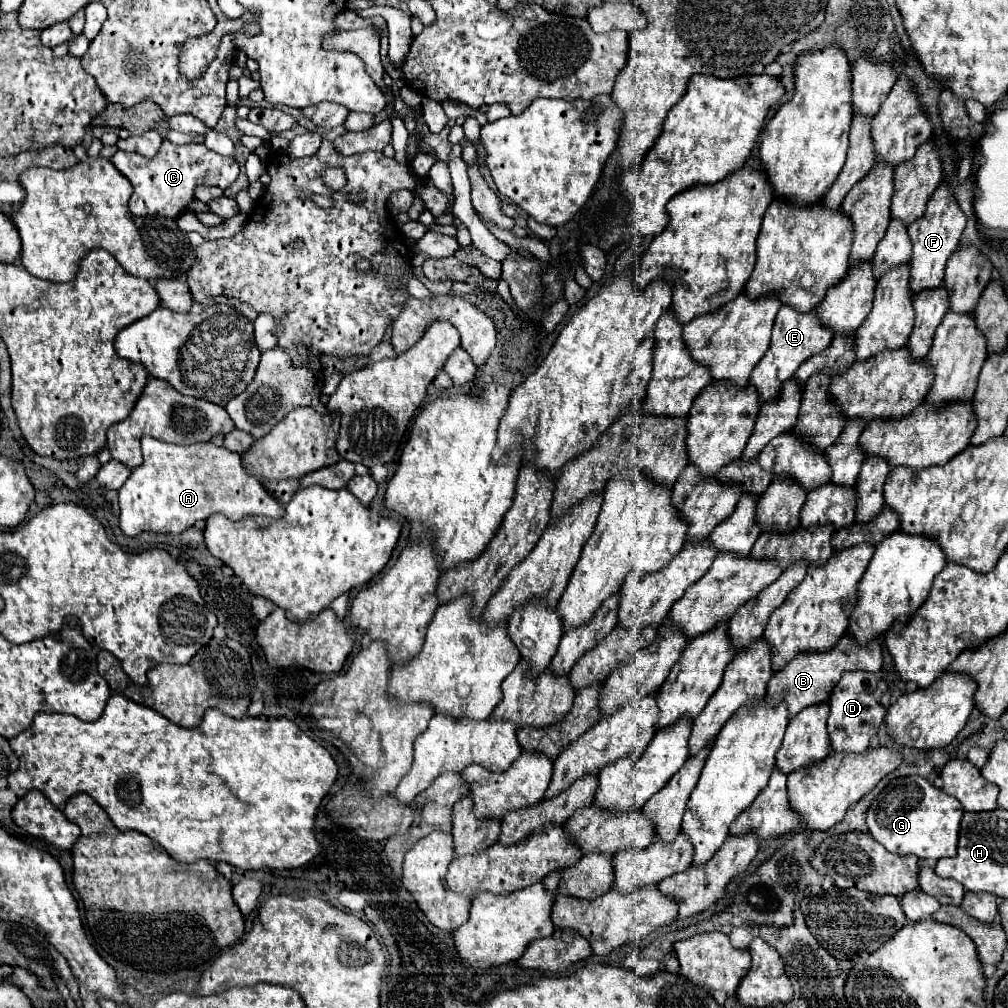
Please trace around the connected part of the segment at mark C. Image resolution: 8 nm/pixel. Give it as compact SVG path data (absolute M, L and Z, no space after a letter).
M163 139L163 145L155 159L145 159L139 153L117 151L111 157L111 163L133 185L129 209L137 217L161 215L161 217L175 219L187 209L187 203L193 199L197 185L203 183L203 185L215 185L215 187L227 189L239 175L239 165L235 163L235 159L213 153L205 145L197 145L197 143L175 145L169 139Z

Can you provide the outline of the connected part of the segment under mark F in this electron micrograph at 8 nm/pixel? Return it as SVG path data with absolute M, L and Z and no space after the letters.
M941 183L933 197L929 199L929 205L927 205L927 211L925 215L921 217L921 221L915 221L913 225L907 227L909 231L909 239L911 239L911 245L913 245L913 255L911 255L911 261L909 261L909 271L911 271L911 277L909 277L909 289L913 295L921 293L921 291L929 291L929 289L937 289L943 281L943 275L945 275L945 265L947 265L947 259L959 249L959 239L961 239L961 233L965 229L965 215L963 211L959 209L951 189Z

